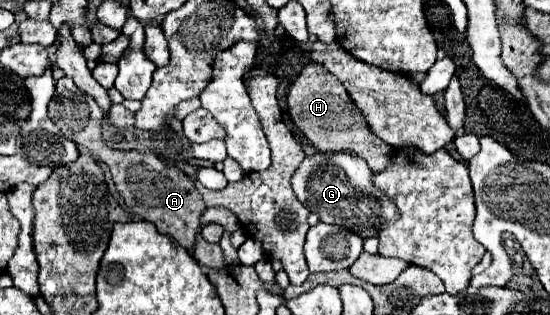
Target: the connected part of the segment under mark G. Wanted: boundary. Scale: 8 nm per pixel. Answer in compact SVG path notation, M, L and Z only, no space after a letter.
M317 152L301 162L299 170L295 170L291 178L291 184L299 202L309 212L315 212L321 222L345 226L365 240L377 236L385 222L397 218L397 206L393 206L393 202L389 202L389 198L385 198L377 186L373 186L373 178L375 172L369 170L367 162L355 154Z

